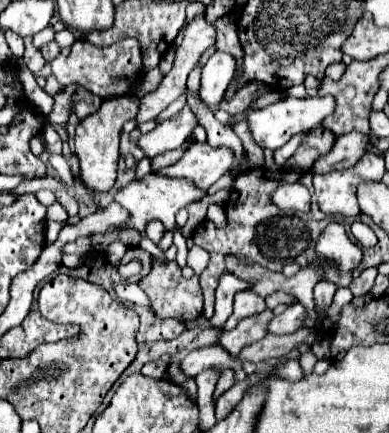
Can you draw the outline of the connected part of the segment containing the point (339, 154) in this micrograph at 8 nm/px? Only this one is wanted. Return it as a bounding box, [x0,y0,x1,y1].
[311,131,367,175]

